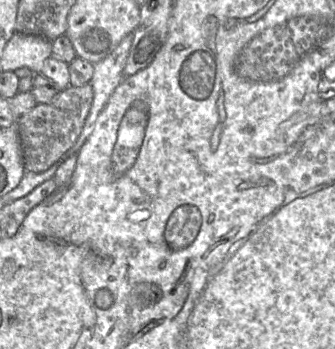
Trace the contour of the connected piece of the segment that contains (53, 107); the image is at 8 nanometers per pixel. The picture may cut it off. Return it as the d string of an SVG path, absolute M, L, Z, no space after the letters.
M91 84L68 86L48 103L38 103L17 124L23 152L25 172L41 173L49 169L59 157L78 140L94 98Z

